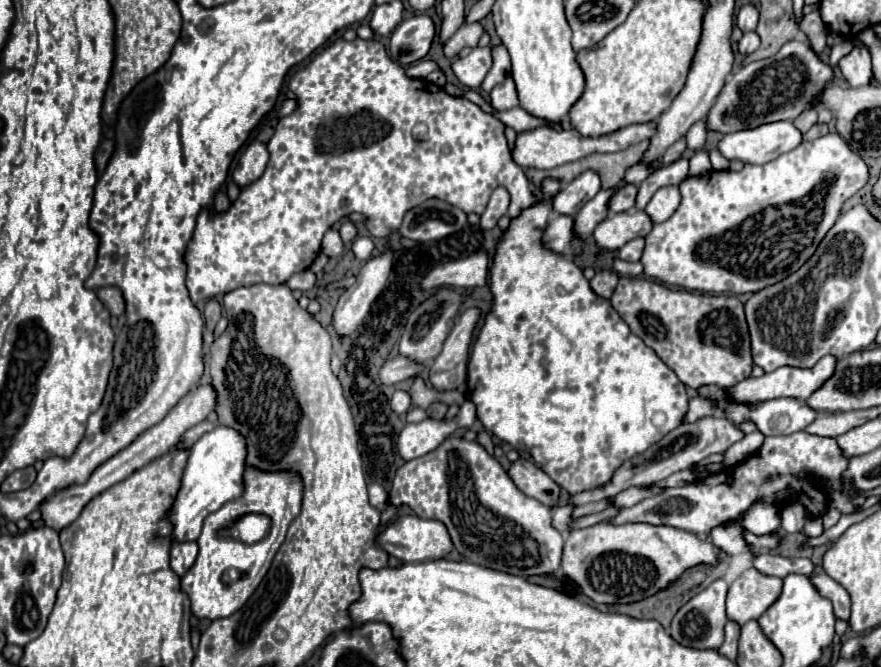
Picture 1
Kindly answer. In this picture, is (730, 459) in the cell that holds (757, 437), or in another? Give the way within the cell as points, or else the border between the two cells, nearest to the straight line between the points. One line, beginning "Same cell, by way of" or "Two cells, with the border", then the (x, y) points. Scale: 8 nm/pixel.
Same cell, by way of (745, 446)

